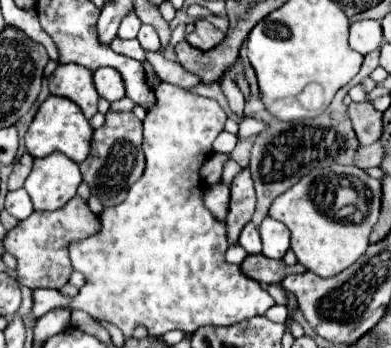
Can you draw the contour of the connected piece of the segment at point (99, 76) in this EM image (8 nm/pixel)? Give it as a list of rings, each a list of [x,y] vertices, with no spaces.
[[[115,68],[95,70],[93,80],[95,80],[95,88],[97,88],[101,98],[105,98],[109,102],[125,98],[125,84],[123,84],[123,78],[119,76],[119,72]]]

